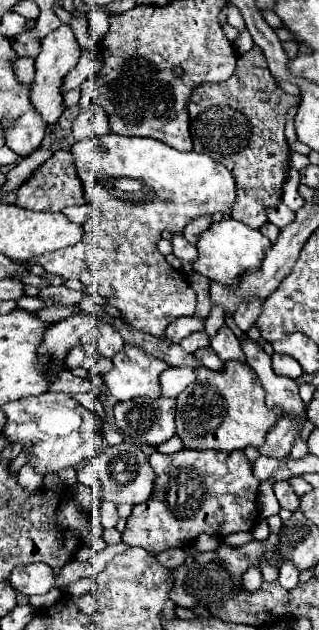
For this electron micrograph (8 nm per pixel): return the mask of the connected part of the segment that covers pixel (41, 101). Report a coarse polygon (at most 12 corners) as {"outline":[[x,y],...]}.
{"outline":[[69,25],[41,41],[31,101],[45,123],[63,113],[63,77],[81,47]]}

